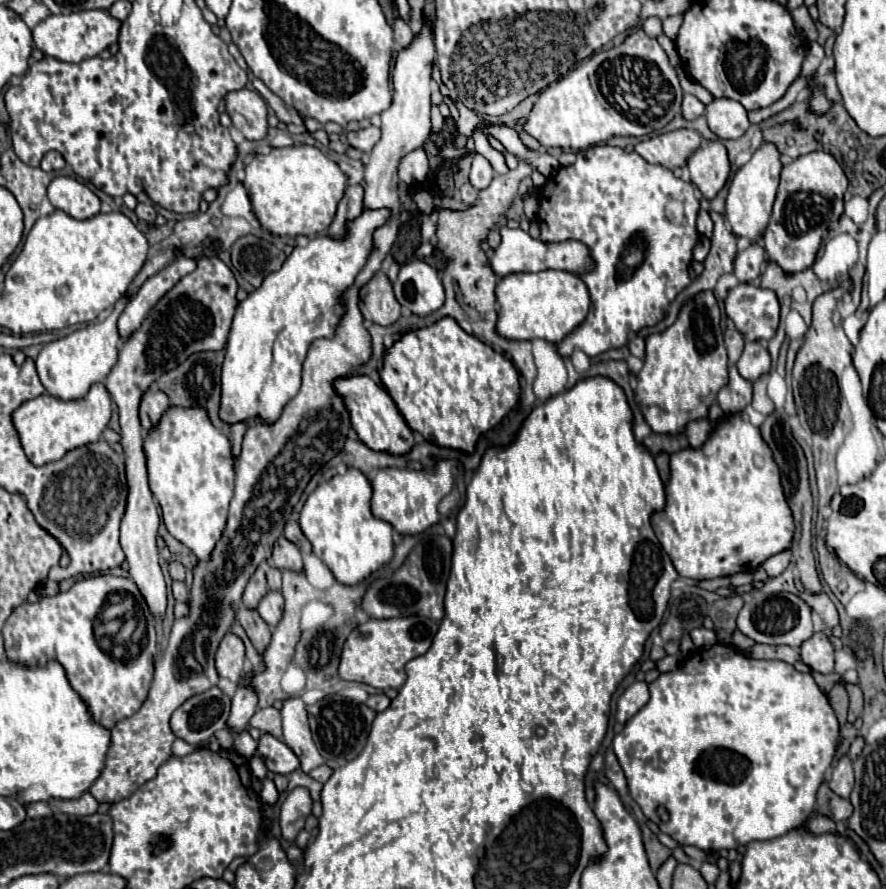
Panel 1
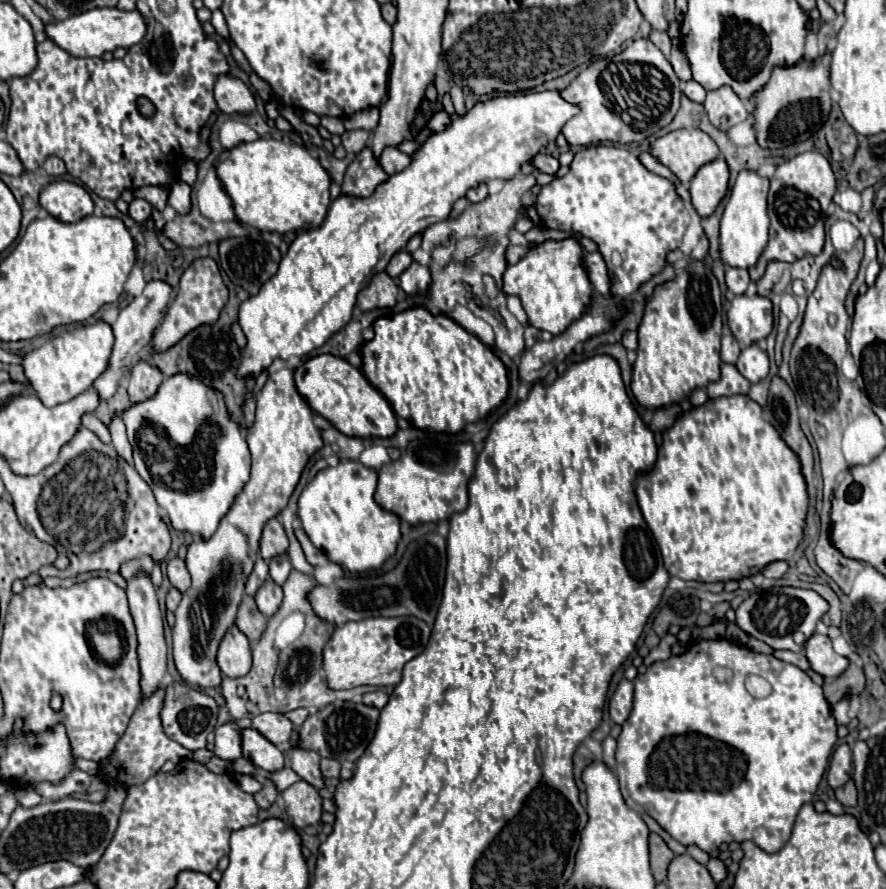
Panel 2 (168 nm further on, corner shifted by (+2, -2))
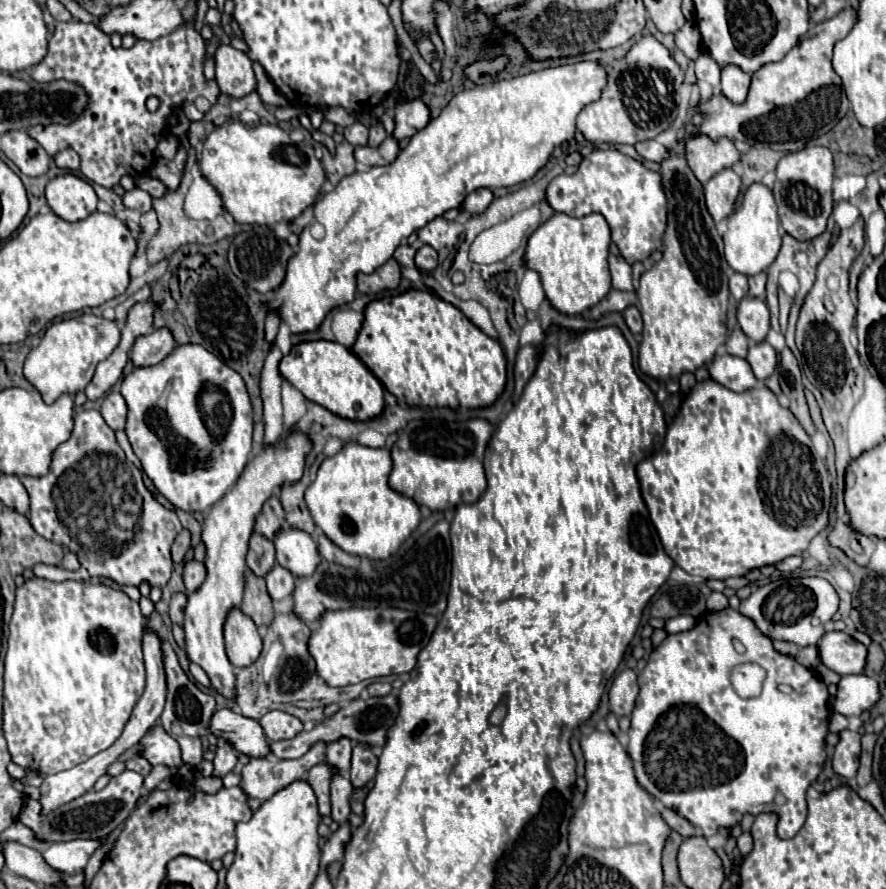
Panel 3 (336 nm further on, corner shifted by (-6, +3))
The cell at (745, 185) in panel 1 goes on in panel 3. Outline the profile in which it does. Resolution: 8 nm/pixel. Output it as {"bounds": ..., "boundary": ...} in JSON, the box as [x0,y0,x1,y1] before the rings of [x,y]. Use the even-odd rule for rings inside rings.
{"bounds":[724,183,782,275],"boundary":[[[752,183],[748,187],[740,207],[736,209],[734,215],[728,217],[724,245],[726,245],[726,261],[738,273],[756,275],[760,271],[766,271],[774,263],[782,245],[782,235],[780,235],[778,207],[770,187],[766,187],[764,183]]]}

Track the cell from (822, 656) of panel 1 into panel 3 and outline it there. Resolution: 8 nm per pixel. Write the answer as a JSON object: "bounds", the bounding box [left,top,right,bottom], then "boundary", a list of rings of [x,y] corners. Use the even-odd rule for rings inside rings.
{"bounds":[818,631,866,675],"boundary":[[[842,631],[824,633],[818,651],[820,661],[838,675],[858,675],[866,663],[866,647]]]}

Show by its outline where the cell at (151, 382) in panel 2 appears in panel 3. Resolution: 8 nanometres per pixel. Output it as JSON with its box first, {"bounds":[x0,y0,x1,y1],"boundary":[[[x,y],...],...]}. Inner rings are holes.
{"bounds":[130,329,176,367],"boundary":[[[158,329],[158,331],[152,331],[152,333],[136,339],[136,343],[130,351],[130,359],[132,359],[134,367],[158,365],[160,361],[164,361],[164,357],[168,357],[174,351],[174,347],[176,347],[176,343],[174,343],[170,331]]]}

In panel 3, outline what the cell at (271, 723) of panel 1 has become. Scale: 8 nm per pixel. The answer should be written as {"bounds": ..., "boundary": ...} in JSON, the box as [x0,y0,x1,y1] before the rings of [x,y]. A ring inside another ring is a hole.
{"bounds":[260,711,302,743],"boundary":[[[270,711],[260,719],[260,725],[268,737],[270,743],[282,741],[282,739],[292,739],[296,733],[300,733],[302,721],[290,713],[284,711]]]}

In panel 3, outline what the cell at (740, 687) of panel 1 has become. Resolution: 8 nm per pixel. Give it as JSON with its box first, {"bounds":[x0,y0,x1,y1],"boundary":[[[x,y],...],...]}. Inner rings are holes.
{"bounds":[628,607,830,839],"boundary":[[[728,607],[720,613],[706,613],[698,619],[696,627],[686,633],[668,635],[666,641],[652,651],[648,665],[638,673],[638,685],[640,693],[628,729],[628,755],[644,791],[688,819],[706,839],[716,835],[720,827],[732,829],[740,825],[746,813],[754,817],[760,813],[778,815],[776,833],[780,839],[792,839],[800,831],[806,821],[806,791],[826,763],[826,735],[830,725],[828,689],[810,669],[778,653],[772,641],[762,635],[750,619],[744,619],[744,615]],[[734,639],[746,647],[742,655],[734,649]],[[740,663],[758,663],[766,669],[766,681],[758,697],[742,699],[732,691],[730,671]],[[780,683],[790,685],[792,691],[778,691],[776,685]],[[684,707],[694,707],[696,713],[672,711]]]}

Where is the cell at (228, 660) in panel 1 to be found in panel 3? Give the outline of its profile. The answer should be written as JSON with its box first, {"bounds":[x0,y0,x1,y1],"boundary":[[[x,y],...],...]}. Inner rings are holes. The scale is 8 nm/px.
{"bounds":[224,609,262,667],"boundary":[[[232,609],[228,613],[224,623],[224,639],[226,655],[234,667],[252,665],[262,651],[262,639],[256,631],[256,625],[240,609]]]}

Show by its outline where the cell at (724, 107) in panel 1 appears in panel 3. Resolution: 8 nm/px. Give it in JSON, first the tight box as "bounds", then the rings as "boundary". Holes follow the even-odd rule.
{"bounds":[720,67,750,105],"boundary":[[[724,67],[722,69],[722,85],[720,85],[720,89],[722,89],[722,95],[728,101],[740,105],[748,97],[750,75],[744,73],[744,71],[740,71],[738,67]]]}

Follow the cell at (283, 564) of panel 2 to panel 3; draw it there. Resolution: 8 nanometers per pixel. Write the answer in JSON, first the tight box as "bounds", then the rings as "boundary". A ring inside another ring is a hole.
{"bounds":[274,527,320,577],"boundary":[[[284,527],[276,535],[274,545],[276,545],[278,565],[288,569],[296,577],[312,575],[312,571],[320,563],[318,547],[316,547],[314,539],[304,531]]]}

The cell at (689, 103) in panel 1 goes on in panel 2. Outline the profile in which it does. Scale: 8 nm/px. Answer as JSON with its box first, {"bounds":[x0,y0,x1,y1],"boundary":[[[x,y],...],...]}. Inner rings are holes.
{"bounds":[684,80,706,102],"boundary":[[[688,80],[688,82],[684,82],[684,94],[694,102],[702,102],[706,96],[706,90],[696,80]]]}

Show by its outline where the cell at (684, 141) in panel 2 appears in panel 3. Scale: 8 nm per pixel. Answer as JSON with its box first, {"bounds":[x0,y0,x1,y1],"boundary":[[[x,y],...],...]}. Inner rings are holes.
{"bounds":[686,133,740,183],"boundary":[[[694,133],[686,141],[686,161],[696,179],[706,183],[718,171],[734,167],[740,161],[740,153],[726,137],[710,139],[704,133]]]}

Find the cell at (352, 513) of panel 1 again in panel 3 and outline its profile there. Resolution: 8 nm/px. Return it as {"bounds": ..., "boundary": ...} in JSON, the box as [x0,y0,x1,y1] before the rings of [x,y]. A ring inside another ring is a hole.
{"bounds":[306,443,420,561],"boundary":[[[346,443],[334,457],[324,459],[324,463],[320,465],[314,483],[306,489],[306,505],[310,509],[314,523],[342,551],[358,555],[358,557],[368,557],[372,561],[388,559],[392,553],[398,551],[398,547],[418,527],[418,523],[420,523],[418,505],[412,499],[408,499],[388,487],[390,469],[392,469],[392,459],[390,459],[388,449],[370,449],[370,447],[362,447],[358,443]]]}

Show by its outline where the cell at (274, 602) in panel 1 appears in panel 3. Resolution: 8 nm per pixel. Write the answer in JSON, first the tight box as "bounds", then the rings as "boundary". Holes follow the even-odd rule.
{"bounds":[266,565,294,601],"boundary":[[[276,565],[266,575],[266,585],[268,585],[268,593],[270,593],[272,601],[282,601],[284,597],[292,595],[292,591],[294,591],[294,575],[288,569]]]}

